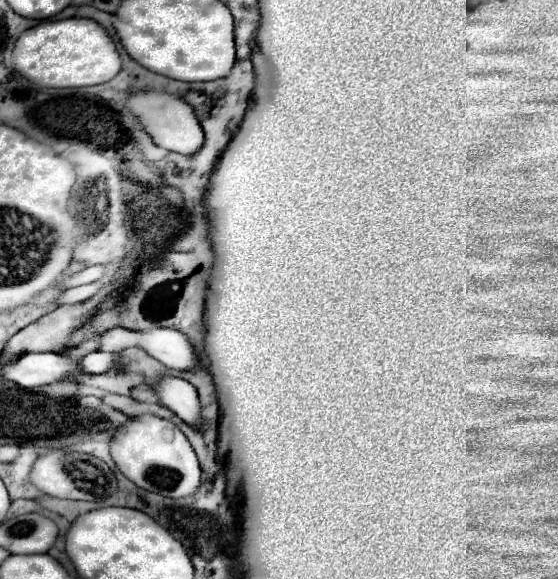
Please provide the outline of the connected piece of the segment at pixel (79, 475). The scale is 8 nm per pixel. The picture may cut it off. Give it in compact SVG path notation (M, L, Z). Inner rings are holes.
M50 452L38 458L30 472L32 484L48 496L70 498L70 500L90 500L100 502L116 492L116 478L112 470L98 458L80 452Z

